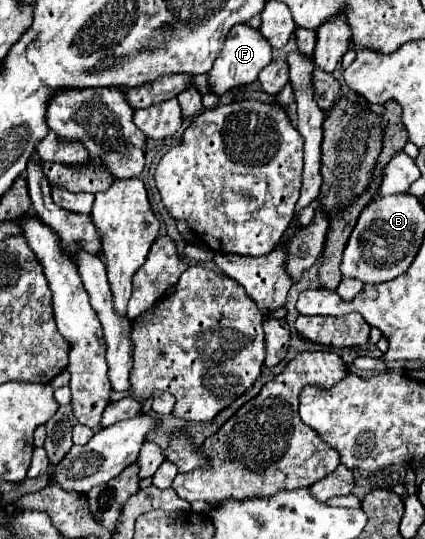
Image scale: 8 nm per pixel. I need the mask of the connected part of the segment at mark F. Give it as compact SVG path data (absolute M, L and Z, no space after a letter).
M236 25L230 35L226 37L224 49L220 53L220 57L216 59L210 75L210 85L212 91L216 91L218 95L222 95L224 91L230 91L232 87L244 87L250 85L258 79L258 73L262 67L266 67L272 61L272 49L270 45L260 37L260 33L256 29L250 29L244 25Z

